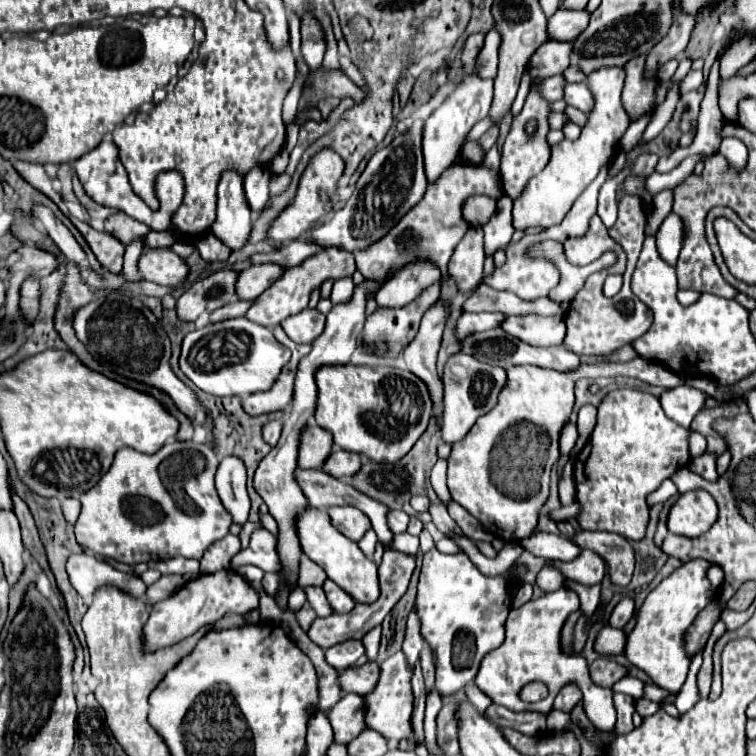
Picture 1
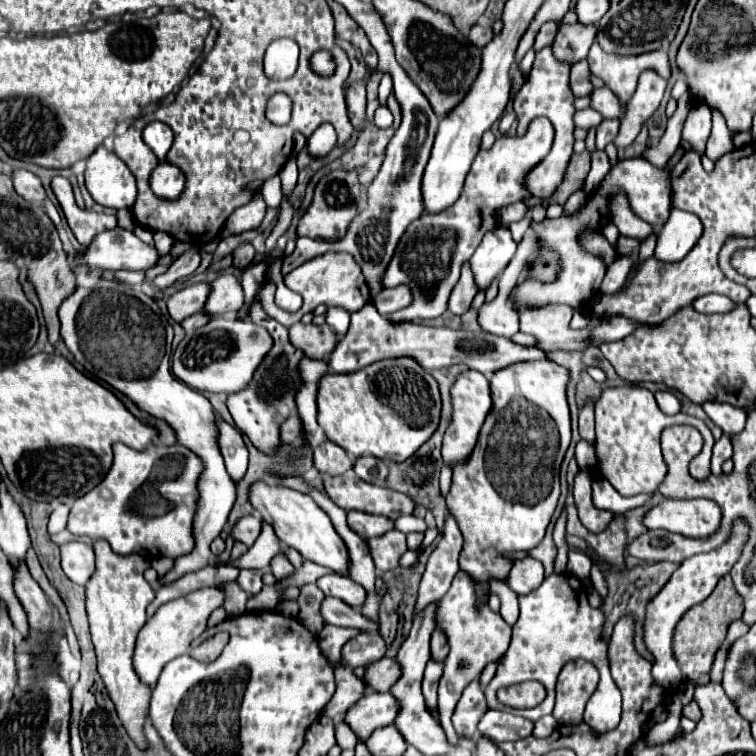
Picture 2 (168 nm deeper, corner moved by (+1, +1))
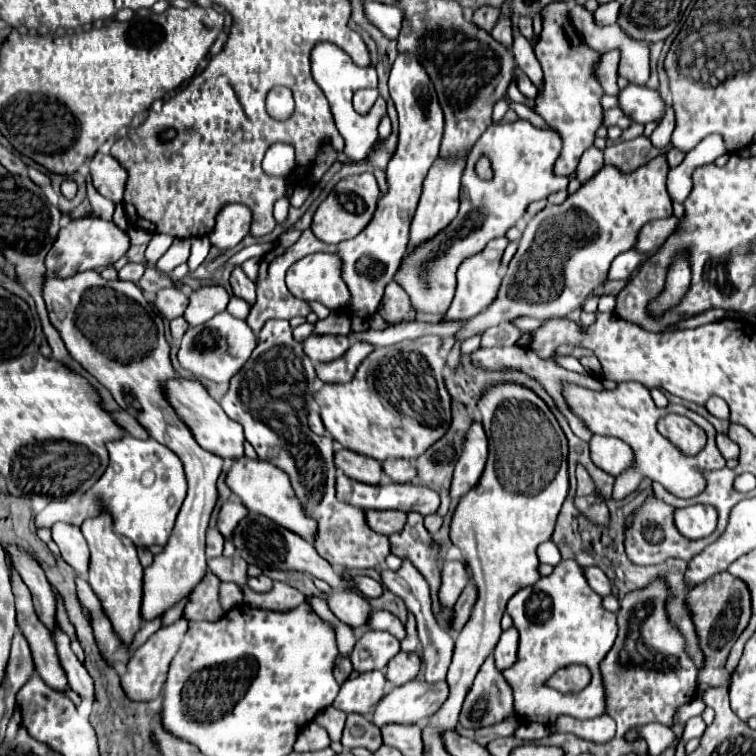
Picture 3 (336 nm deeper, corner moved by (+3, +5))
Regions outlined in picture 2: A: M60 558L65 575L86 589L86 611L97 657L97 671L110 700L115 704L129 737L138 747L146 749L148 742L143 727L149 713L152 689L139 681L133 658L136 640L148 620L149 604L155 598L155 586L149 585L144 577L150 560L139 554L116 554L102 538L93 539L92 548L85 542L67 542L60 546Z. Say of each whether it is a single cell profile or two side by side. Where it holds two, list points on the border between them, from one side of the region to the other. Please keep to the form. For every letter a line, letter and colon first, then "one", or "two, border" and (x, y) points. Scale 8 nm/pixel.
A: two, border (92, 547), (94, 566), (90, 577), (83, 585)

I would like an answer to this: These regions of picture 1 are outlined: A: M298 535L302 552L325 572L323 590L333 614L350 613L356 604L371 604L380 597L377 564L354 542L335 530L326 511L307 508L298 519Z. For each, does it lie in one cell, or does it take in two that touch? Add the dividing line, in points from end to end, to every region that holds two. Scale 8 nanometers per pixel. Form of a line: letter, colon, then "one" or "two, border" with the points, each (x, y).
A: two, border (326, 577), (329, 577), (357, 603)

